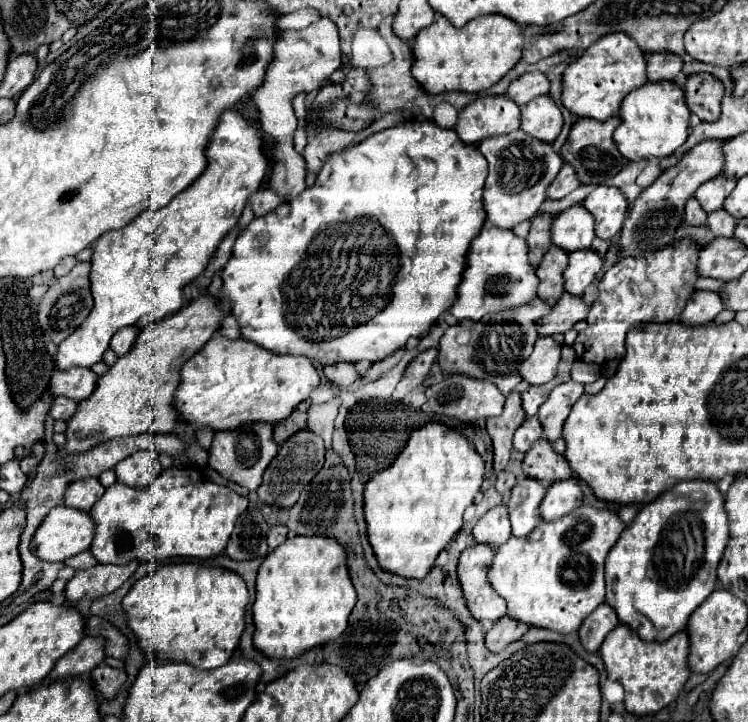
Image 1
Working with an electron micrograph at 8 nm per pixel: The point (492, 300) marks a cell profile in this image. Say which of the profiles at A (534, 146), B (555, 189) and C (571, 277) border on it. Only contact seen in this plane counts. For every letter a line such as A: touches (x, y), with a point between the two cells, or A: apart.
A: touches (499, 226)
B: apart
C: apart

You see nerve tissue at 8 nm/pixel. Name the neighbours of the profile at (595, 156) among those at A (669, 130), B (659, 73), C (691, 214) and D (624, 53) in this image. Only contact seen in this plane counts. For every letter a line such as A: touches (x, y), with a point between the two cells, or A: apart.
A: touches (615, 141)
B: apart
C: apart
D: touches (597, 119)

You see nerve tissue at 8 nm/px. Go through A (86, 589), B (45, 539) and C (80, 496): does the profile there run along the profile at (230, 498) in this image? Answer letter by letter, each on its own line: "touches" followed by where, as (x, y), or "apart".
A: touches (118, 564)
B: touches (94, 530)
C: touches (97, 500)

